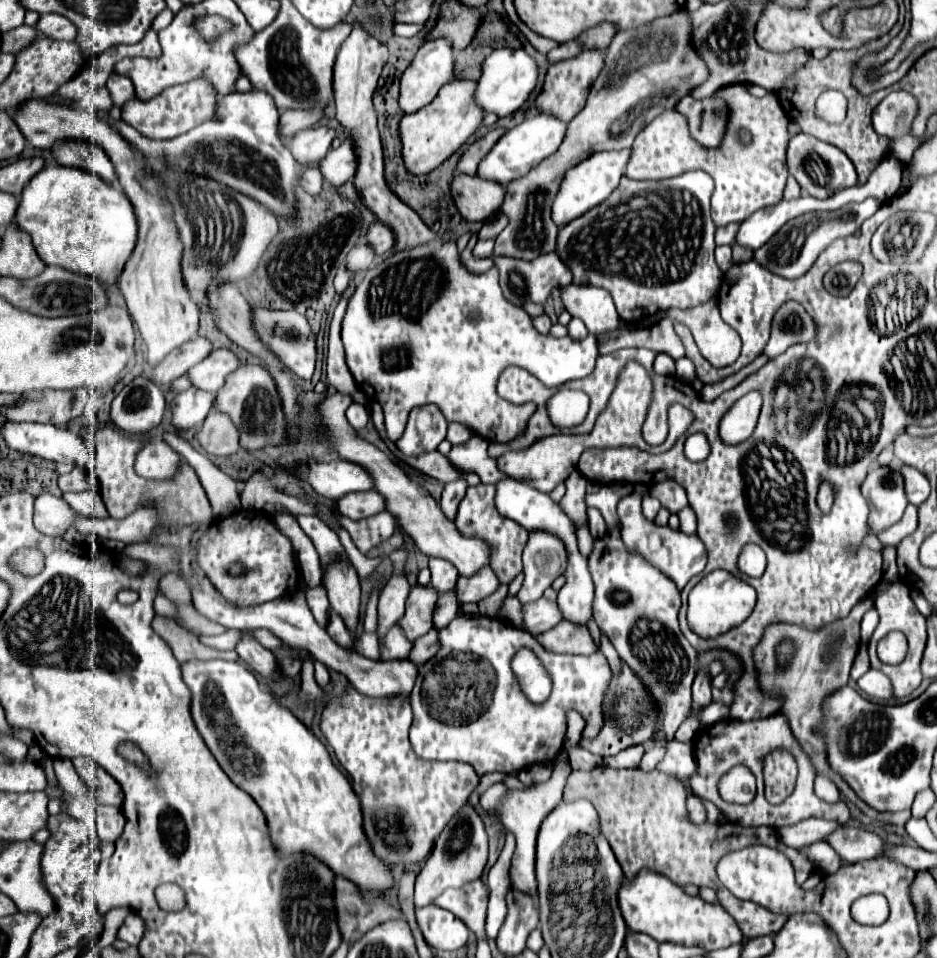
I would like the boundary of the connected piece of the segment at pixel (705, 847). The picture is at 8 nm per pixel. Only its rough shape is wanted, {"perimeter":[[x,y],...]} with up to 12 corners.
{"perimeter":[[574,770],[626,880],[642,868],[714,888],[746,938],[786,916],[738,904],[716,876],[732,822],[688,822],[686,788],[656,770]]}

